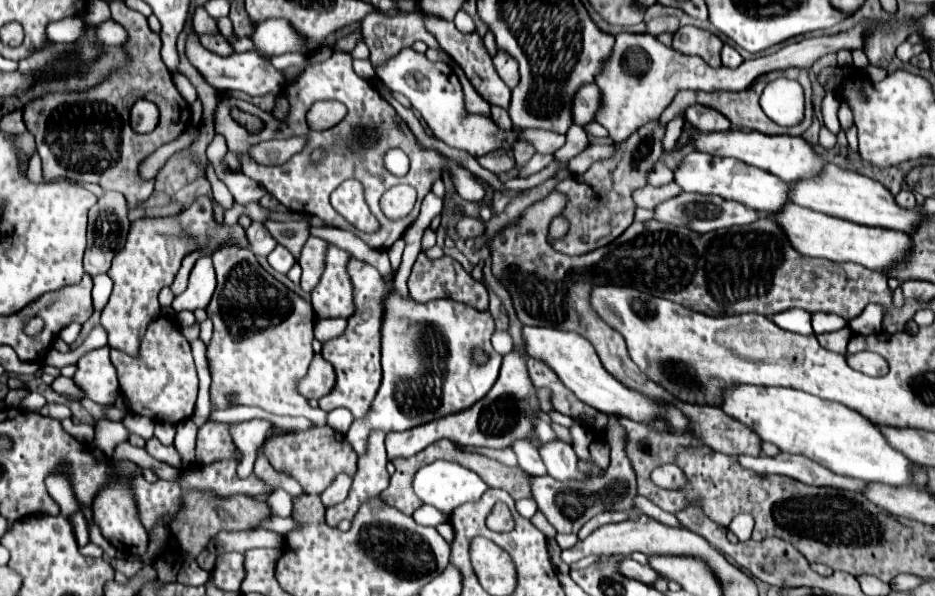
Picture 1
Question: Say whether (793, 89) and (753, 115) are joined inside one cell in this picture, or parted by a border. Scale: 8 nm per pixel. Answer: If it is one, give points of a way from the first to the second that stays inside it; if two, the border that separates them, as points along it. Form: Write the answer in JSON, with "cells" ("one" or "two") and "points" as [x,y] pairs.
{"cells":"two","points":[[760,99],[760,105],[764,113],[774,123],[785,128]]}

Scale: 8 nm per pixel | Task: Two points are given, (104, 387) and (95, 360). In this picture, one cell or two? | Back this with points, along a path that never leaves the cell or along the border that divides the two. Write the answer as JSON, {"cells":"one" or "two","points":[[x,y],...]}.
{"cells":"one","points":[[96,374]]}

